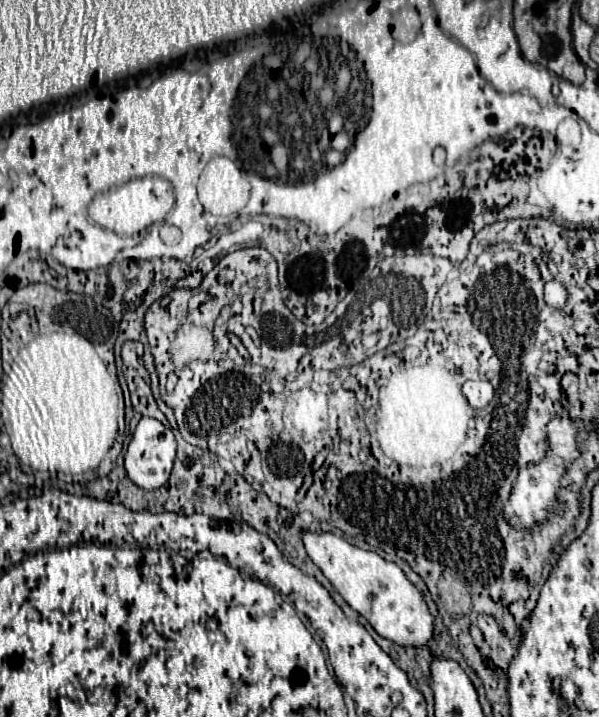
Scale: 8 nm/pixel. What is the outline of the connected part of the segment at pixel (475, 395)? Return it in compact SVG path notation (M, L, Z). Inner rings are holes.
M466 382L464 384L464 396L468 400L470 406L480 408L480 406L488 406L492 400L492 386L488 382Z

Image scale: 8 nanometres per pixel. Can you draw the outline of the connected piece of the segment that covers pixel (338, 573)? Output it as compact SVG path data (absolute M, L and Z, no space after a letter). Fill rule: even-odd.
M304 532L304 546L312 562L324 572L340 596L362 614L380 636L402 646L426 646L434 638L434 618L430 616L420 590L416 590L394 562L386 562L376 552L352 546L330 532Z

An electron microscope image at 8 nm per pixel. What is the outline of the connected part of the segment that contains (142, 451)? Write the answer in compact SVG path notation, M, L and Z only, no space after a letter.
M142 416L134 430L132 442L128 444L128 450L124 454L124 468L128 472L128 478L144 490L160 488L168 480L174 458L176 458L176 440L174 440L172 430L166 428L162 422L158 422L156 418Z

